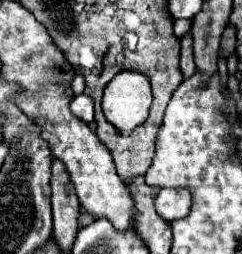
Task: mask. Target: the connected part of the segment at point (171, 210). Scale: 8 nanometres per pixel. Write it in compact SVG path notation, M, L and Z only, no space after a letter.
M158 190L154 194L154 206L158 216L164 220L184 218L190 212L190 192L188 190Z

